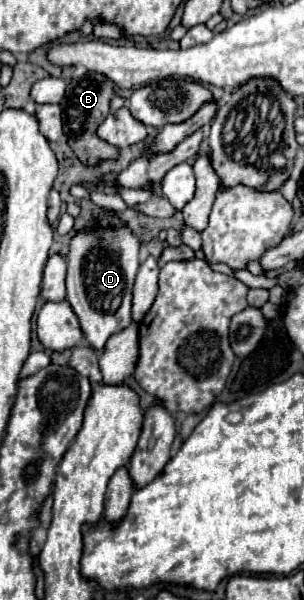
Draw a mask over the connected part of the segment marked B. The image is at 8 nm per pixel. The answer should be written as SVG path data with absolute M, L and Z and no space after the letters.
M88 71L86 75L78 75L68 81L66 85L66 97L60 103L64 113L64 133L68 137L68 145L72 153L80 159L86 167L98 167L100 161L116 161L120 157L118 149L102 141L94 129L104 121L104 117L110 113L110 99L114 95L114 83L100 73Z

